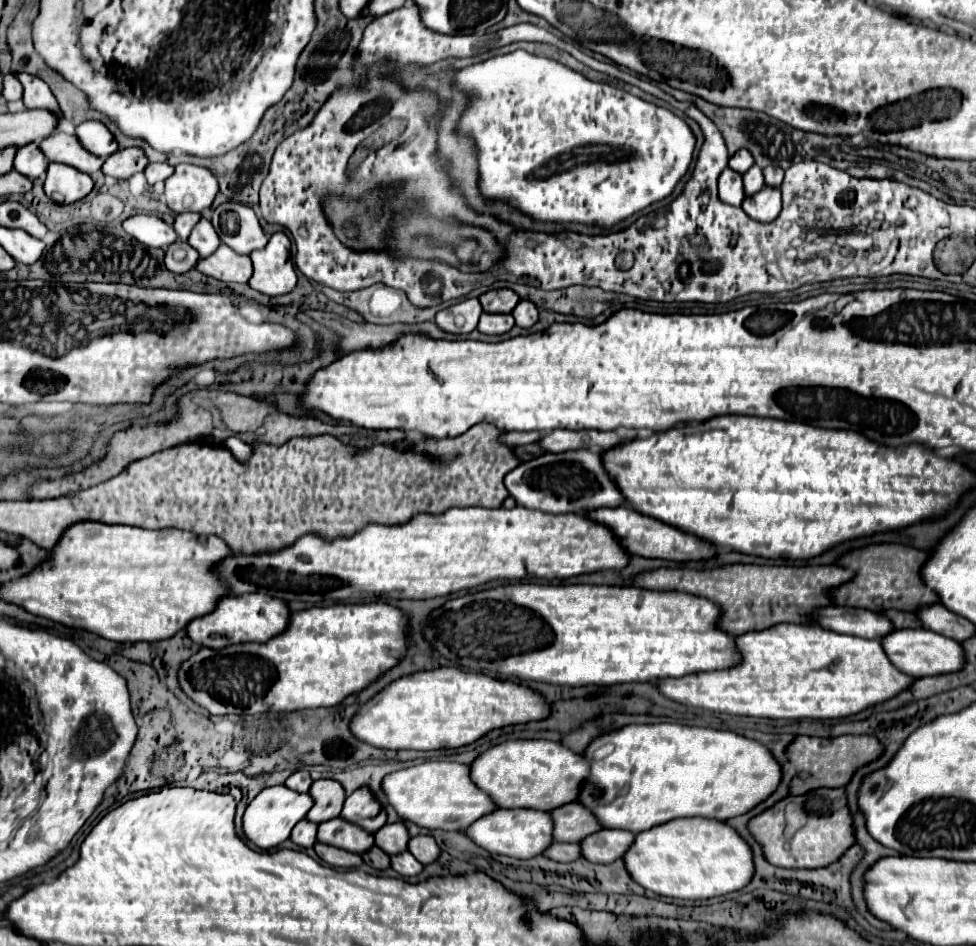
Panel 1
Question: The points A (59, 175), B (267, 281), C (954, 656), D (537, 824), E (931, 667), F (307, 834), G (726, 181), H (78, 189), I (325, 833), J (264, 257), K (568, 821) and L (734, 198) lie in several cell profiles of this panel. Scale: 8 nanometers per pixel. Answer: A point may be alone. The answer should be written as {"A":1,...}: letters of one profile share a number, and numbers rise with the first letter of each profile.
{"A":1,"B":2,"C":3,"D":4,"E":3,"F":5,"G":6,"H":1,"I":7,"J":2,"K":8,"L":6}

